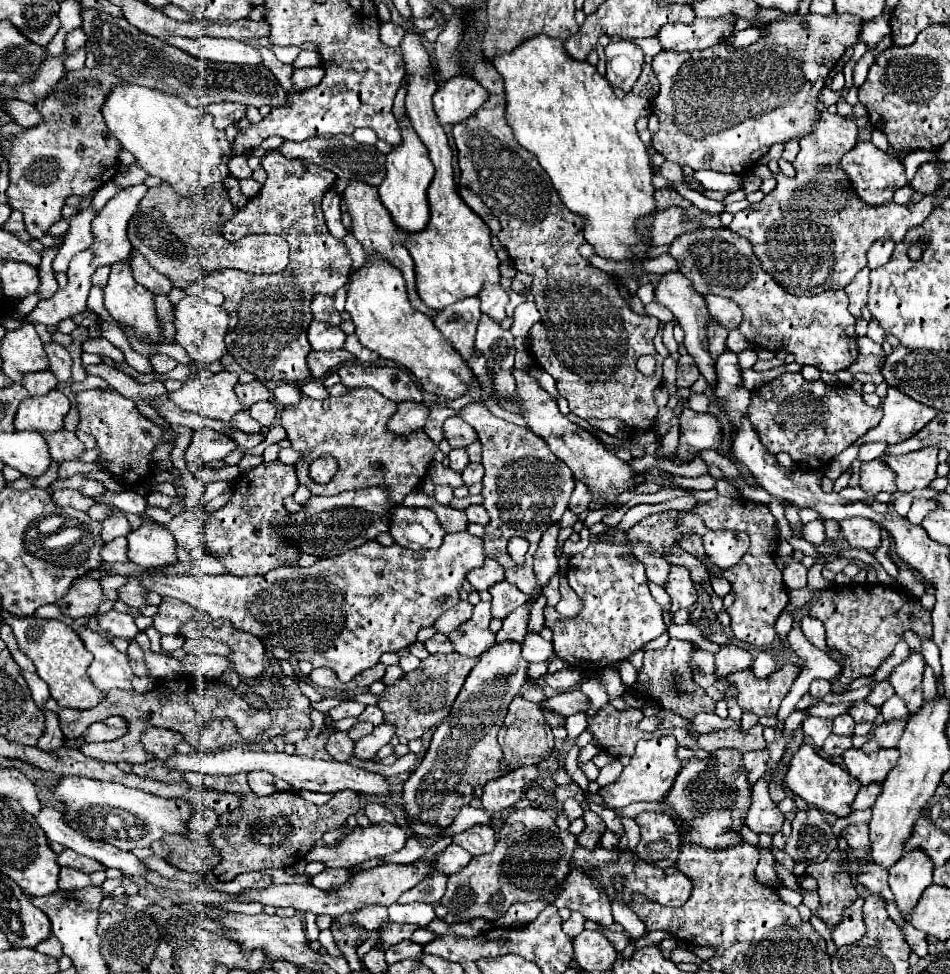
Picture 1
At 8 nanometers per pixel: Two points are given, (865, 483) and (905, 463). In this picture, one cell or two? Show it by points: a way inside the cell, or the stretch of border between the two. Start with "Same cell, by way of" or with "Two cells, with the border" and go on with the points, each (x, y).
Two cells, with the border (879, 459), (886, 466), (890, 467), (891, 473), (895, 474), (895, 483), (897, 486), (898, 493)

